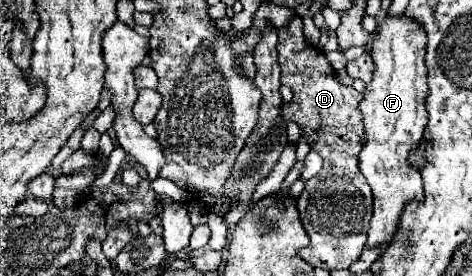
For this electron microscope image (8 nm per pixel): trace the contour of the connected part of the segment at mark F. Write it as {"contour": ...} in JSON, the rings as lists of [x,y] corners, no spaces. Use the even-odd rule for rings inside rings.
{"contour":[[[407,17],[385,19],[381,23],[379,35],[373,39],[373,79],[367,83],[367,91],[359,105],[365,123],[365,145],[359,153],[359,171],[367,179],[373,191],[373,217],[367,233],[367,249],[379,249],[381,245],[389,245],[395,239],[395,231],[399,231],[399,219],[403,215],[403,207],[411,201],[423,201],[423,177],[419,169],[409,165],[409,155],[419,147],[423,139],[423,129],[427,125],[427,109],[423,99],[427,97],[427,67],[425,67],[425,31],[419,23],[413,23]]]}

